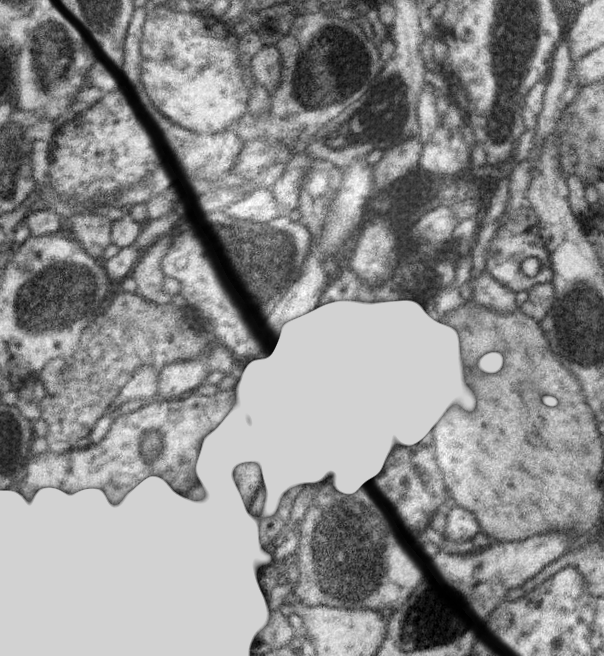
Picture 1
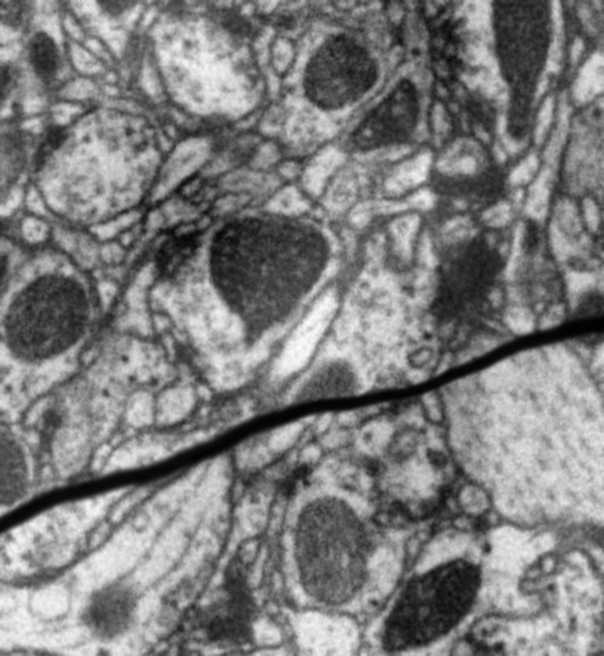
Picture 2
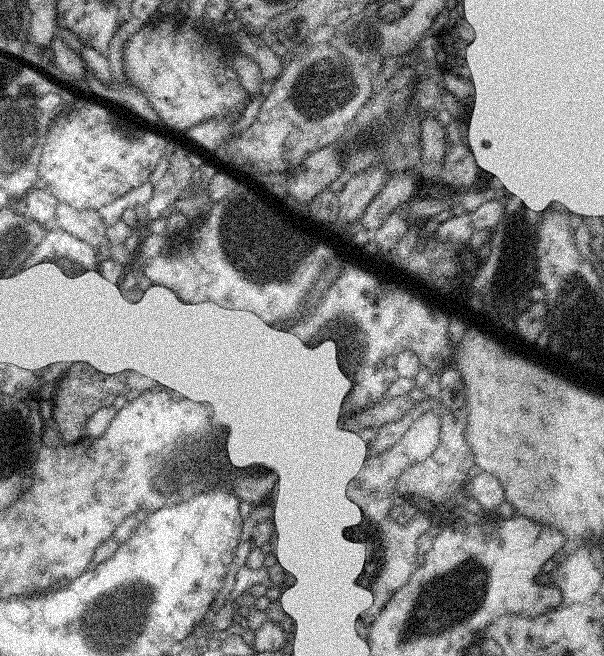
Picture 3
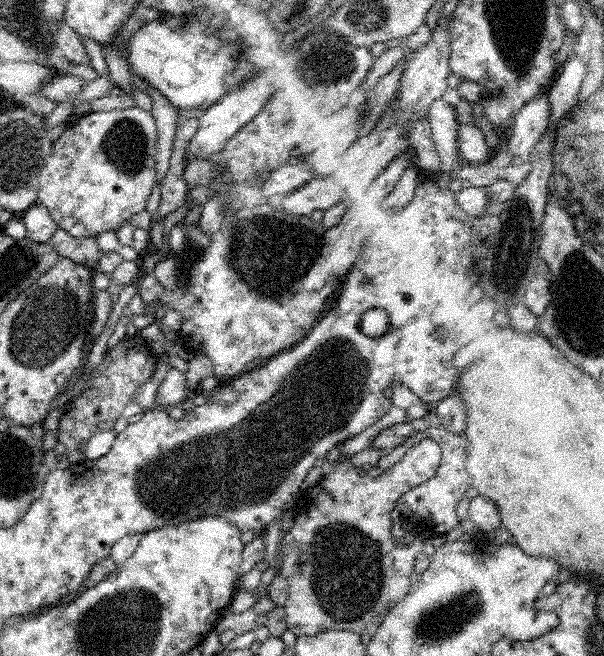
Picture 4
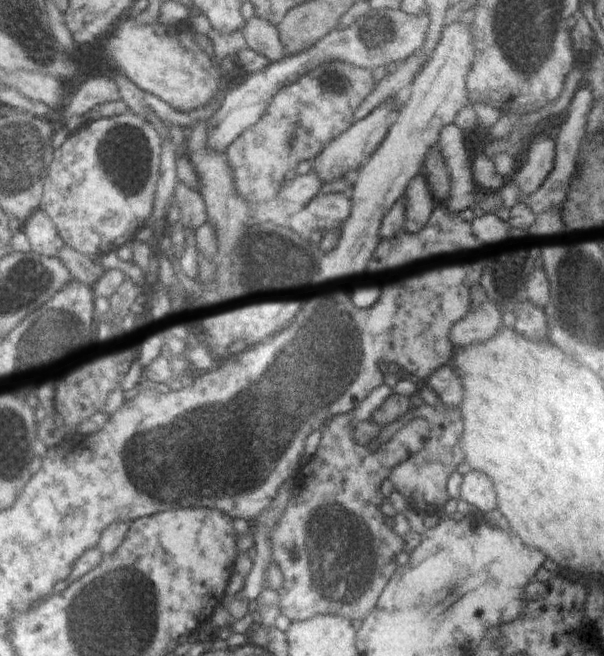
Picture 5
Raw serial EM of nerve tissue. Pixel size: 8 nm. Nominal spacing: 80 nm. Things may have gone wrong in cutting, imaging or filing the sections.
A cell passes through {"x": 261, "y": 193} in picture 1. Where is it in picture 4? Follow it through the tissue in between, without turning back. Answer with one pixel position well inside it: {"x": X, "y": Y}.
{"x": 321, "y": 194}

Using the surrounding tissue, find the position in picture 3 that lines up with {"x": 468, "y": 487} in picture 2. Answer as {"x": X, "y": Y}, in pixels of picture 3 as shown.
{"x": 481, "y": 479}

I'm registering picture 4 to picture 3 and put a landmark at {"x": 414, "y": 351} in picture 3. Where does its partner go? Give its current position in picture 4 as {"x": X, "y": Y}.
{"x": 406, "y": 381}

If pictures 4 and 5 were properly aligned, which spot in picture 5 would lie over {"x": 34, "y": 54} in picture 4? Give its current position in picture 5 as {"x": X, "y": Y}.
{"x": 32, "y": 56}

